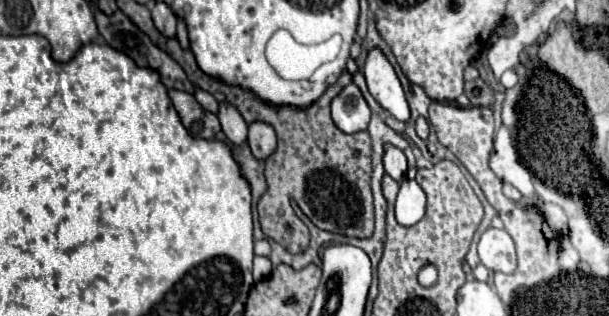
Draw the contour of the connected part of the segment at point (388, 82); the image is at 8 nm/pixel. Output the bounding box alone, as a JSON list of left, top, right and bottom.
[363,50,411,122]

